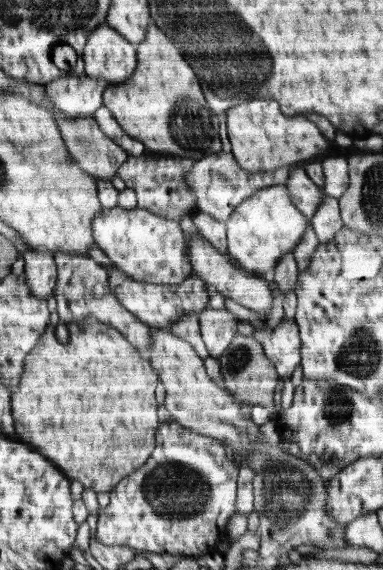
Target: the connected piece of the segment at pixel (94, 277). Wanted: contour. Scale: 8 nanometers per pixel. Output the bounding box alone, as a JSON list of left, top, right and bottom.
[54,253,152,358]

